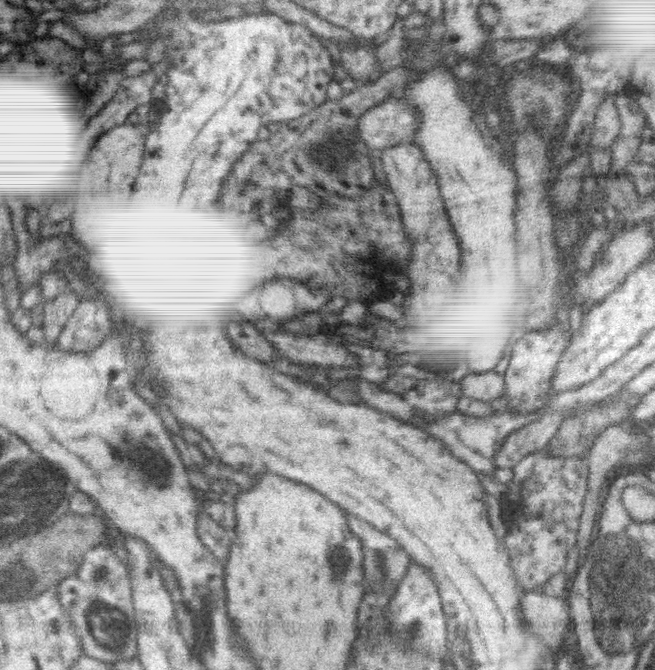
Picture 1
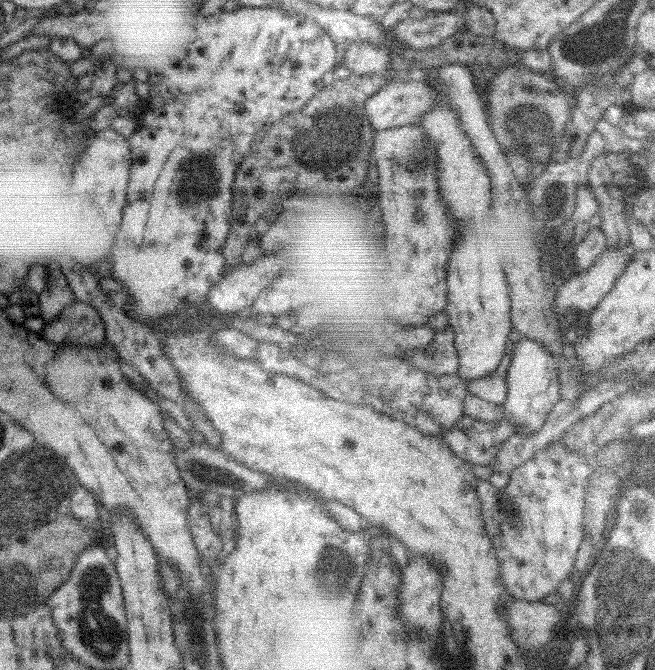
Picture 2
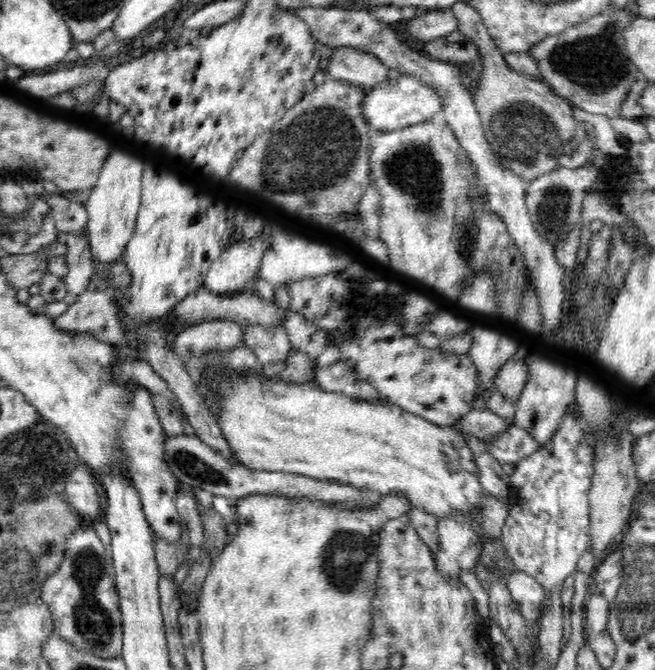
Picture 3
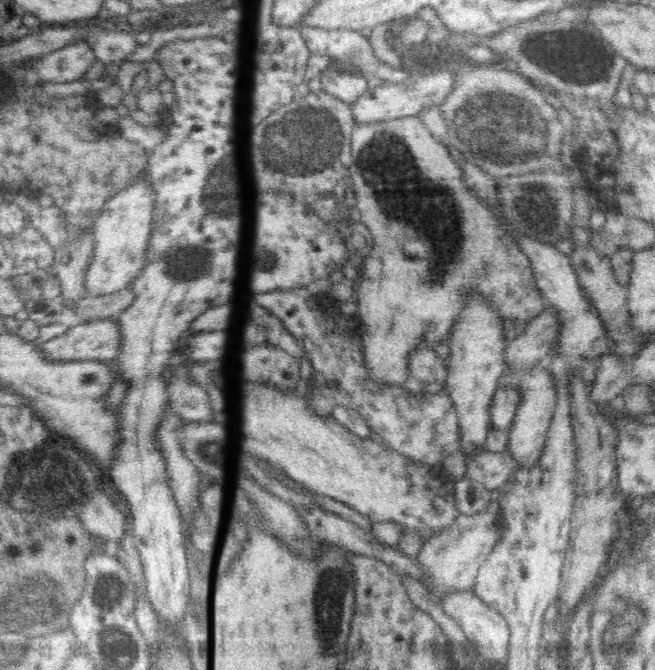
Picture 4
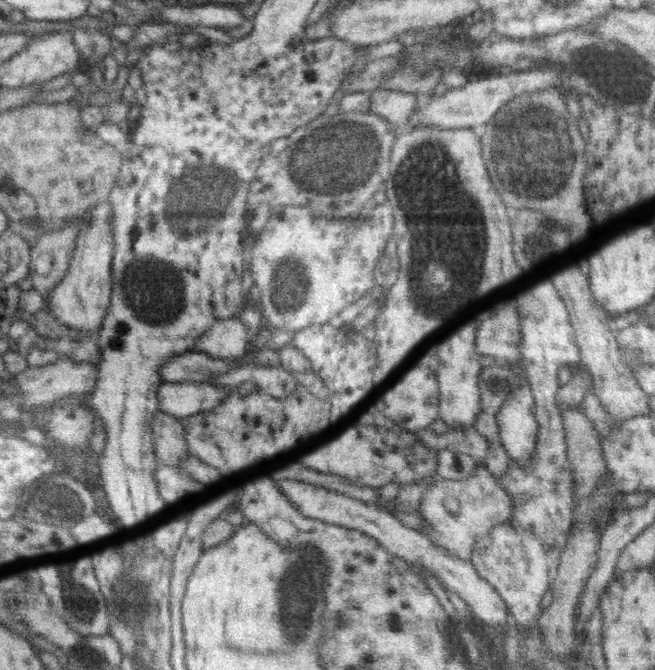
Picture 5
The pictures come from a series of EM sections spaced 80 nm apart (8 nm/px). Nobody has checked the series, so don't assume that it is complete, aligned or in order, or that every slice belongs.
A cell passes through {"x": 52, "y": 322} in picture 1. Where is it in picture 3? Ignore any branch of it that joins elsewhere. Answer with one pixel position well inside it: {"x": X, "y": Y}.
{"x": 79, "y": 253}

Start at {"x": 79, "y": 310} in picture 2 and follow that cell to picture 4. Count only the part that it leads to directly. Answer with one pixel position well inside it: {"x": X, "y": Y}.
{"x": 91, "y": 340}

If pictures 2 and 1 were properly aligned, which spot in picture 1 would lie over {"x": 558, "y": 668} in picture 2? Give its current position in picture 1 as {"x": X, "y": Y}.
{"x": 556, "y": 662}

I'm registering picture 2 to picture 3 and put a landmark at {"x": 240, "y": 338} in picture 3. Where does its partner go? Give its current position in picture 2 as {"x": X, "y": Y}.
{"x": 240, "y": 350}

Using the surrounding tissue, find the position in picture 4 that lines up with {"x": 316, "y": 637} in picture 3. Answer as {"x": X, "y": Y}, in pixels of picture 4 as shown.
{"x": 309, "y": 665}

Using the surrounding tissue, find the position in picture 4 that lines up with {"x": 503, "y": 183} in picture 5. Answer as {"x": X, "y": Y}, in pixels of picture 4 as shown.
{"x": 472, "y": 158}

